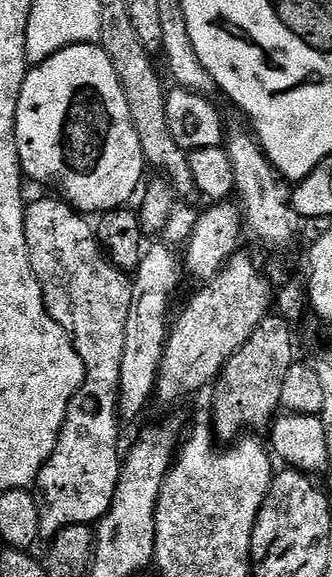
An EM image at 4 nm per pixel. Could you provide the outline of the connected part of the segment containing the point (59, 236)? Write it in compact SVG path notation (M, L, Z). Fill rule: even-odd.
M55 198L55 200L30 200L26 205L26 241L28 242L28 254L32 262L32 270L36 274L36 278L42 287L42 297L46 303L48 314L54 321L69 334L71 340L74 341L74 349L76 354L80 354L80 362L84 362L86 367L86 377L80 386L80 390L72 398L72 402L68 406L68 414L66 420L62 423L62 428L58 432L58 441L52 450L52 454L48 458L48 462L44 462L44 466L40 470L36 481L36 499L39 508L39 530L41 535L46 538L52 538L61 528L67 528L73 524L89 524L101 521L106 515L107 510L112 506L114 495L116 494L116 486L118 480L122 477L122 460L120 452L118 456L118 424L120 425L120 417L118 411L118 391L120 390L120 366L123 361L125 330L127 329L128 314L132 309L133 302L133 286L132 280L127 273L121 272L119 268L115 268L109 260L106 259L105 252L98 245L98 237L96 228L93 223L90 224L83 213L73 209L65 200Z

